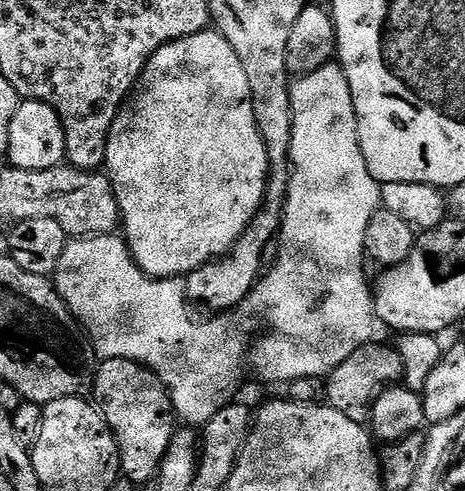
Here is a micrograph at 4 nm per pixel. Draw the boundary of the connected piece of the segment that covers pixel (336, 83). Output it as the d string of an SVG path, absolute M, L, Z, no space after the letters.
M340 63L328 64L315 70L315 74L294 79L289 93L293 107L291 177L285 214L281 218L281 252L240 308L196 324L189 313L191 301L185 295L184 279L146 274L130 254L128 244L117 234L70 239L63 258L59 258L55 273L57 292L70 314L89 331L98 357L133 360L150 368L164 382L176 419L180 423L182 420L185 426L204 426L223 406L238 399L237 387L245 376L248 360L251 367L257 368L259 379L273 384L328 377L344 360L351 358L355 350L374 339L373 290L371 280L365 277L365 252L380 266L392 266L406 260L415 243L413 225L382 207L381 184L367 170L357 133L351 86Z

